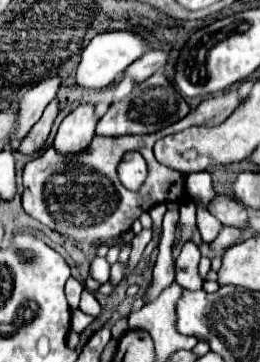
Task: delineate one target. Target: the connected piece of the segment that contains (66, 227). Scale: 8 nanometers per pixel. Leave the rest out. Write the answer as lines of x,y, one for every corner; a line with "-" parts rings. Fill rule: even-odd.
228,90
226,94
216,94
192,110
186,118
178,120
164,130
154,134
128,134
128,136
96,136
92,146
72,160
72,156
58,154
54,146
48,146
46,152
24,166
24,210
42,222
44,226
60,232
62,236
74,238
76,246
86,254
96,254
98,240
114,238
130,230
132,222
142,214
142,210
150,210
154,204
162,202
182,202
186,200
186,178
188,174
162,166
154,154
152,146
156,140
186,130
190,126
218,126
222,124
238,106
238,92
-
126,152
139,152
148,162
148,180
140,192
130,192
118,180
118,164

